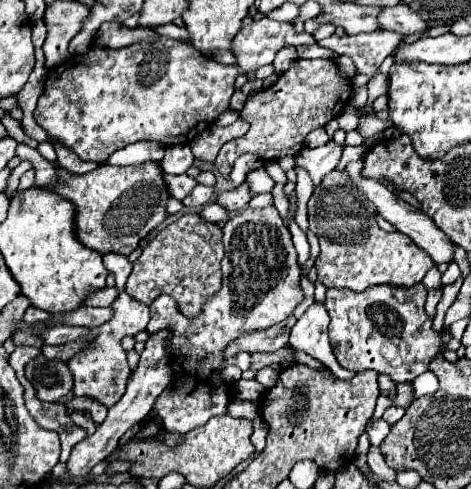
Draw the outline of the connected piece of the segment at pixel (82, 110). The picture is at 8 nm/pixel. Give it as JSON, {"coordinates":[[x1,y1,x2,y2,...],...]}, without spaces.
{"coordinates":[[262,17,262,19,256,19,252,21,250,25,242,27,238,31,238,35,234,37,234,43,232,43,232,55,236,57,236,63,234,65,224,65,224,63,216,63,216,61,210,61,206,59,204,55,200,55,200,51,194,51,194,47,190,43,184,43,184,41,174,41,174,39,168,39,168,37,158,37,154,41,142,41,142,43,136,43,136,45,130,45,130,47,124,47,124,49,104,49,104,47,98,47,98,45,92,45,88,53,84,55,76,55,76,57,70,57,66,63,54,67,48,71,48,77,46,77,46,83,44,83,44,93,40,95,38,99,38,105,36,105,36,111,34,111,34,119,36,123,48,133,48,137,54,141,54,143,62,143,64,147,72,149,82,161,94,161,94,163,104,163,114,151,118,149,124,149,126,145,130,143,136,143,136,141,158,141,162,143,164,147,172,147,172,145,186,145,190,143,196,135,200,135,204,129,208,129,216,117,230,105,230,97,234,93,234,81,238,75,246,75,250,71,256,71,258,67,262,65,270,65,276,57,276,53,282,49,282,47,298,47,298,45,310,45,314,43,314,35,308,33,296,33,292,23,280,23,280,21,272,21,268,17]]}

